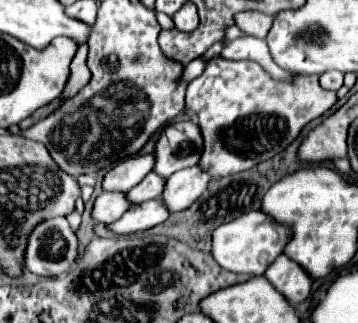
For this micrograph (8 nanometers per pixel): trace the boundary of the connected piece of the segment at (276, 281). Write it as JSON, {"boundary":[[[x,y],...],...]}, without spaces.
{"boundary":[[[281,254],[263,274],[277,292],[281,292],[291,304],[301,304],[311,290],[311,278],[303,272],[301,266],[297,266],[293,260],[289,260],[285,254]]]}

